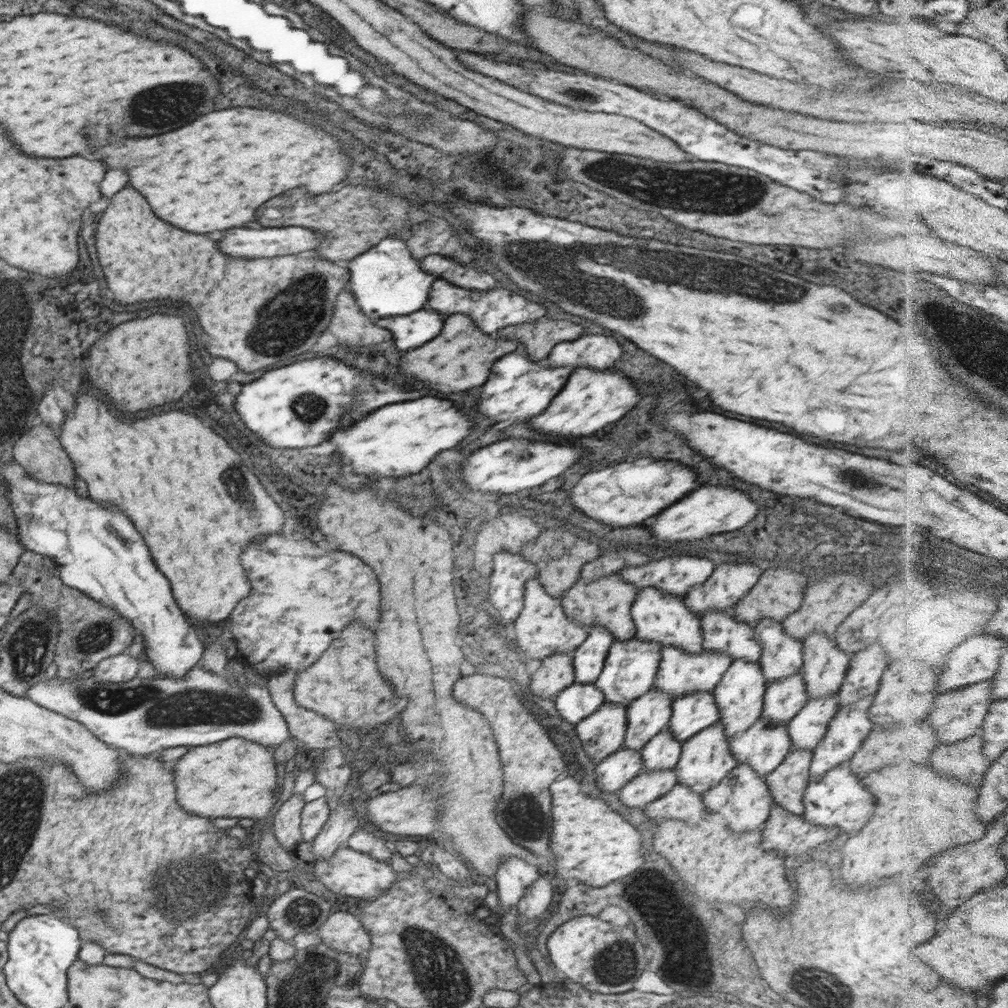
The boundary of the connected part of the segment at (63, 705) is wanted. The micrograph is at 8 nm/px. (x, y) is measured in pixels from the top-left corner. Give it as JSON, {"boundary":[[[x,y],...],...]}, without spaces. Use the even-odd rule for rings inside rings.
{"boundary":[[[199,665],[194,666],[183,678],[136,677],[123,683],[100,681],[95,677],[76,679],[77,675],[71,675],[67,679],[56,676],[50,680],[40,680],[38,684],[31,686],[27,697],[50,711],[80,722],[102,742],[132,755],[150,755],[152,752],[174,746],[204,746],[234,737],[274,749],[291,740],[292,736],[289,726],[270,696],[270,679],[261,676],[266,685],[247,684],[246,687],[239,687],[238,682],[230,682],[223,675],[210,672]]]}

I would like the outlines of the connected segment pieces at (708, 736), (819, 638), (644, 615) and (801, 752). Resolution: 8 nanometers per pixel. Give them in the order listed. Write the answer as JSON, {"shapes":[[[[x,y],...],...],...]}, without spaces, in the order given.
{"shapes":[[[[716,722],[698,735],[681,743],[681,753],[675,764],[677,782],[688,786],[692,792],[701,795],[718,784],[729,772],[739,765],[729,747],[729,740],[724,733],[722,723]]],[[[812,632],[802,641],[804,662],[800,671],[809,698],[837,694],[850,664],[850,652],[838,649],[834,636],[824,632]]],[[[646,587],[639,590],[631,609],[631,616],[636,625],[635,636],[638,640],[658,642],[662,648],[674,647],[686,653],[694,653],[694,655],[702,653],[702,644],[704,644],[702,620],[686,607],[684,598],[662,593],[662,590],[654,587]]],[[[792,747],[780,766],[765,776],[773,802],[792,814],[802,815],[803,798],[812,779],[809,773],[813,751]]]]}

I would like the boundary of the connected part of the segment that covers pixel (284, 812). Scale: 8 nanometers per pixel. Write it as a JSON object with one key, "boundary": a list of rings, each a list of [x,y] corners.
{"boundary":[[[293,794],[285,801],[273,818],[275,839],[292,854],[303,842],[301,833],[301,812],[306,804],[303,794]]]}

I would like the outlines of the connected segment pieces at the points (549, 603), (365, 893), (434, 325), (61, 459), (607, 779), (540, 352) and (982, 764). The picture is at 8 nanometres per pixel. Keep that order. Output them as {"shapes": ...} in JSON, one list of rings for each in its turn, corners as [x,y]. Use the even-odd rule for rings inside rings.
{"shapes":[[[[538,577],[528,580],[525,585],[524,604],[514,624],[514,641],[526,659],[546,659],[554,653],[573,653],[586,640],[589,628],[570,621],[562,609],[562,600],[548,593]]],[[[341,845],[330,859],[316,861],[312,872],[315,874],[317,880],[322,882],[328,890],[342,896],[352,896],[365,900],[369,898],[374,900],[382,896],[396,880],[403,876],[394,871],[391,864],[376,861],[374,857],[370,857],[346,845]]],[[[422,308],[409,315],[386,316],[375,322],[392,333],[398,350],[410,350],[438,336],[442,330],[444,318],[433,309]]],[[[38,420],[38,422],[41,423],[39,427],[35,429],[31,427],[14,445],[14,461],[25,468],[27,474],[34,480],[50,484],[61,484],[62,486],[74,486],[77,474],[69,454],[59,441],[57,431],[41,420]]],[[[621,747],[596,765],[596,784],[604,792],[620,791],[642,772],[642,768],[641,751]]],[[[544,316],[539,320],[533,320],[530,323],[512,324],[506,328],[497,330],[493,336],[495,338],[507,338],[508,340],[517,340],[520,342],[521,347],[527,351],[527,355],[534,362],[545,362],[547,356],[550,354],[552,347],[560,342],[570,342],[582,336],[582,326],[566,320],[553,320]]],[[[983,731],[976,736],[957,742],[956,744],[940,744],[928,756],[936,770],[950,778],[956,774],[961,780],[971,782],[980,790],[986,780],[992,762],[985,753],[985,737]]]]}

